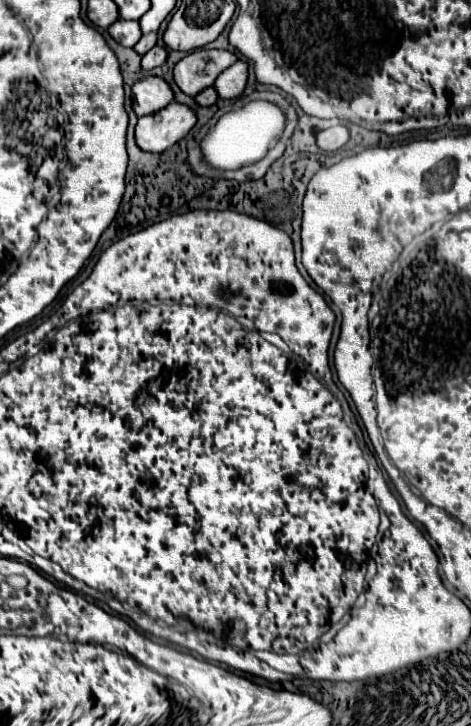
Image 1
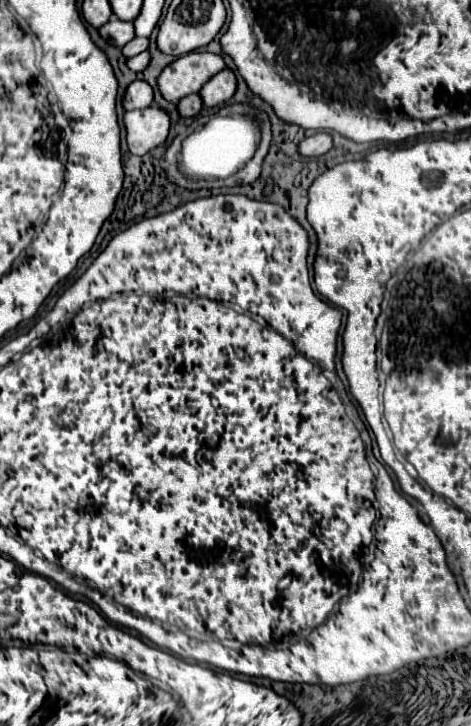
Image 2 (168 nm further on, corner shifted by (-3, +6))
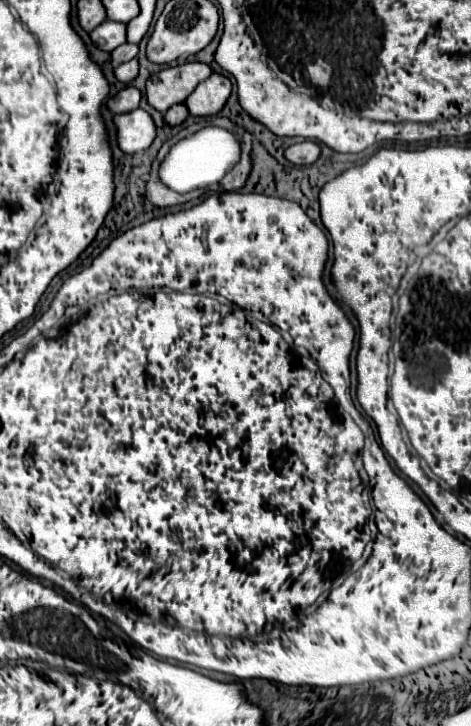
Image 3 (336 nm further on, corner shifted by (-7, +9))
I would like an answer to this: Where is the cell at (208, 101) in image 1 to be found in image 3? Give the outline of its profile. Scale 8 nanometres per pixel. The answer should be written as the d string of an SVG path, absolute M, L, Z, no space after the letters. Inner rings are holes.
M176 104L176 106L172 106L172 108L164 114L164 122L166 122L168 126L178 126L178 124L182 124L186 118L188 118L188 108L186 108L184 104Z

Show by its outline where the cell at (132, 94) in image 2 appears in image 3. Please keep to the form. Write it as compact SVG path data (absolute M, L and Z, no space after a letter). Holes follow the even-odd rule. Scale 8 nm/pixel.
M132 86L120 90L116 96L112 96L108 102L106 102L106 108L112 112L112 114L124 114L124 112L130 112L130 110L136 110L140 104L140 92Z

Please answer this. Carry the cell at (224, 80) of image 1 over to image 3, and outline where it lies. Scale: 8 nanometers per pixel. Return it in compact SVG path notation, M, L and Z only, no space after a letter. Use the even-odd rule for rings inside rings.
M212 74L194 88L194 92L184 100L184 104L190 116L216 116L226 104L230 92L230 80L220 74Z

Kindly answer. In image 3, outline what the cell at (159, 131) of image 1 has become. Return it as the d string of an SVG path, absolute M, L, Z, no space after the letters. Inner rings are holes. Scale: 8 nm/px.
M136 108L112 118L116 126L116 142L124 154L144 152L156 138L156 126L148 112Z

